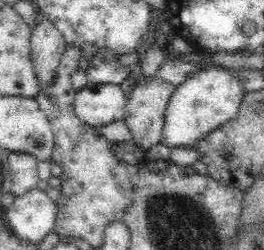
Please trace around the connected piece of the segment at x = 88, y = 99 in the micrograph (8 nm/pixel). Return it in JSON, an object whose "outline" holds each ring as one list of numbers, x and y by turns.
{"outline":[[91,84,77,91,74,110,86,125,102,128,124,119,127,93,115,84]]}

